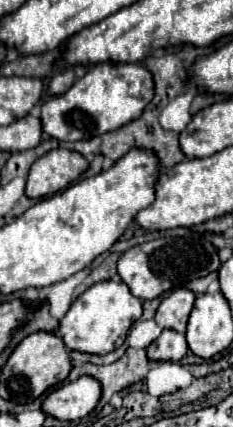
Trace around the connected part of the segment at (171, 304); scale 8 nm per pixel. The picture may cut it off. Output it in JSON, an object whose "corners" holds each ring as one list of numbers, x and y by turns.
{"corners":[[187,288,173,290,157,308,157,314,155,314,157,326,185,334,185,326,193,310,193,302,195,302,195,294,191,290]]}

